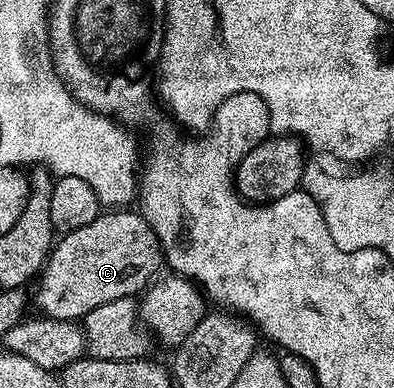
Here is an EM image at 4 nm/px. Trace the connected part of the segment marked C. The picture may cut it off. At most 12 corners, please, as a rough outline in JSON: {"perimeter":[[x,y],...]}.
{"perimeter":[[114,209],[55,244],[34,307],[80,321],[139,296],[162,267],[141,212]]}

